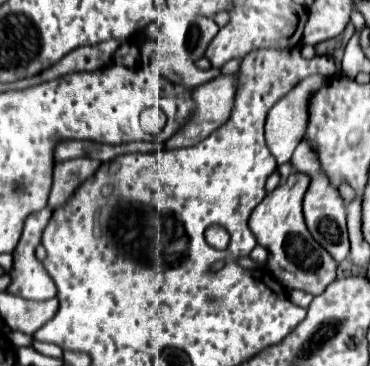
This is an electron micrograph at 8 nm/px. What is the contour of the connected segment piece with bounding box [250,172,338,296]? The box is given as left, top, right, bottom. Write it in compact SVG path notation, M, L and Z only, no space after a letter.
M288 176L286 184L282 182L274 192L266 194L260 206L254 208L250 216L250 230L256 236L258 244L268 250L270 272L286 290L304 290L312 296L318 296L326 290L328 284L336 280L336 262L328 252L316 244L304 224L302 216L302 198L308 190L308 176Z

